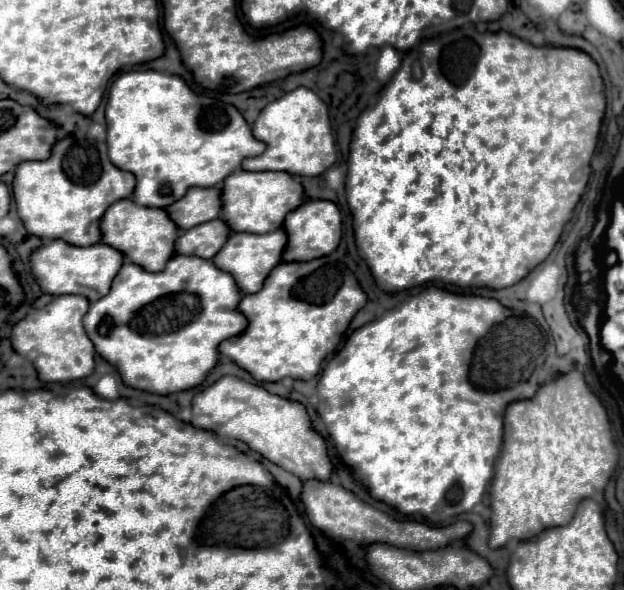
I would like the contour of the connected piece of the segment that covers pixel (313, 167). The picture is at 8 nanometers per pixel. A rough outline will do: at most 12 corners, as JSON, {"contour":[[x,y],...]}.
{"contour":[[308,88],[252,124],[268,148],[244,170],[320,176],[336,162],[328,108]]}

